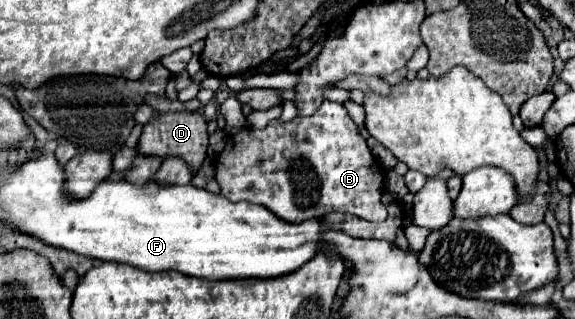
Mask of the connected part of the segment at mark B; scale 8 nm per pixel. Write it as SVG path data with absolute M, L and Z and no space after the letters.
M323 100L315 116L293 118L287 124L273 120L265 130L245 128L239 134L231 136L225 144L225 150L217 158L215 180L221 186L221 196L231 202L253 202L261 204L279 218L299 224L311 218L323 218L331 212L353 214L369 222L383 222L387 218L387 208L381 204L383 192L383 170L371 154L365 138L359 134L357 124L351 120L343 104Z

